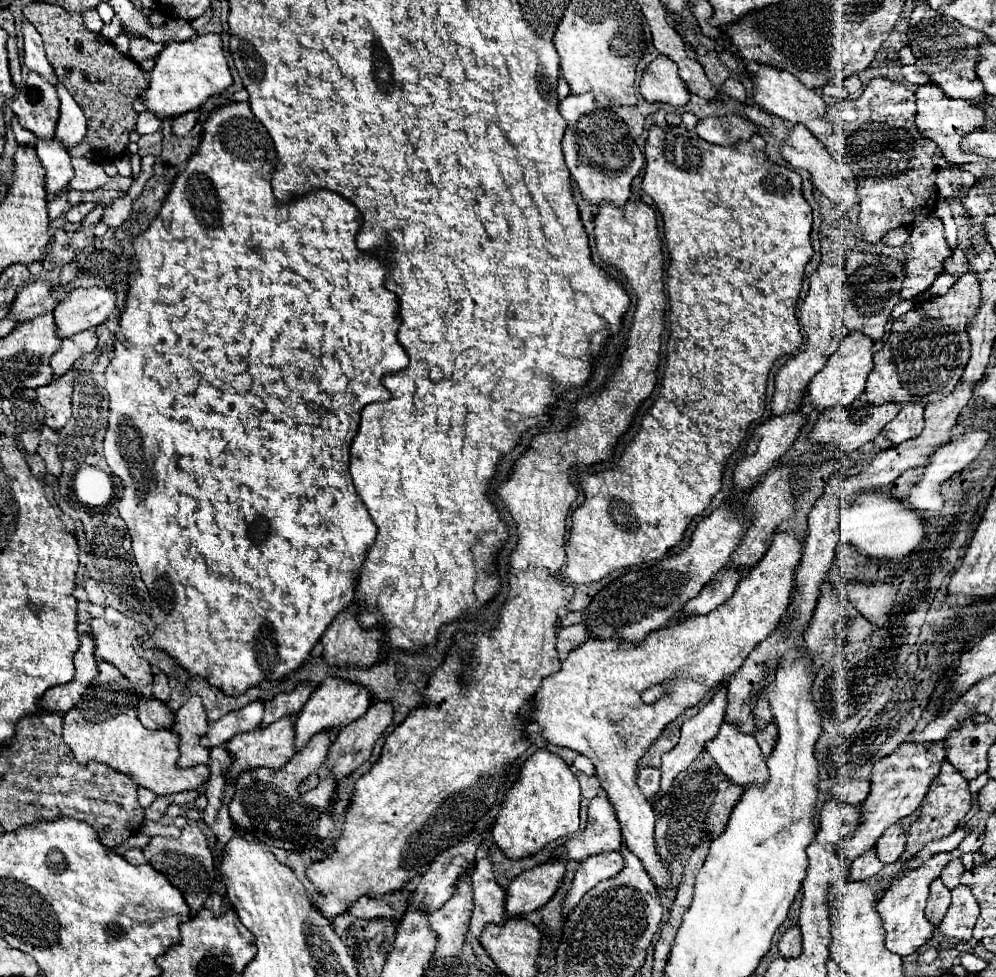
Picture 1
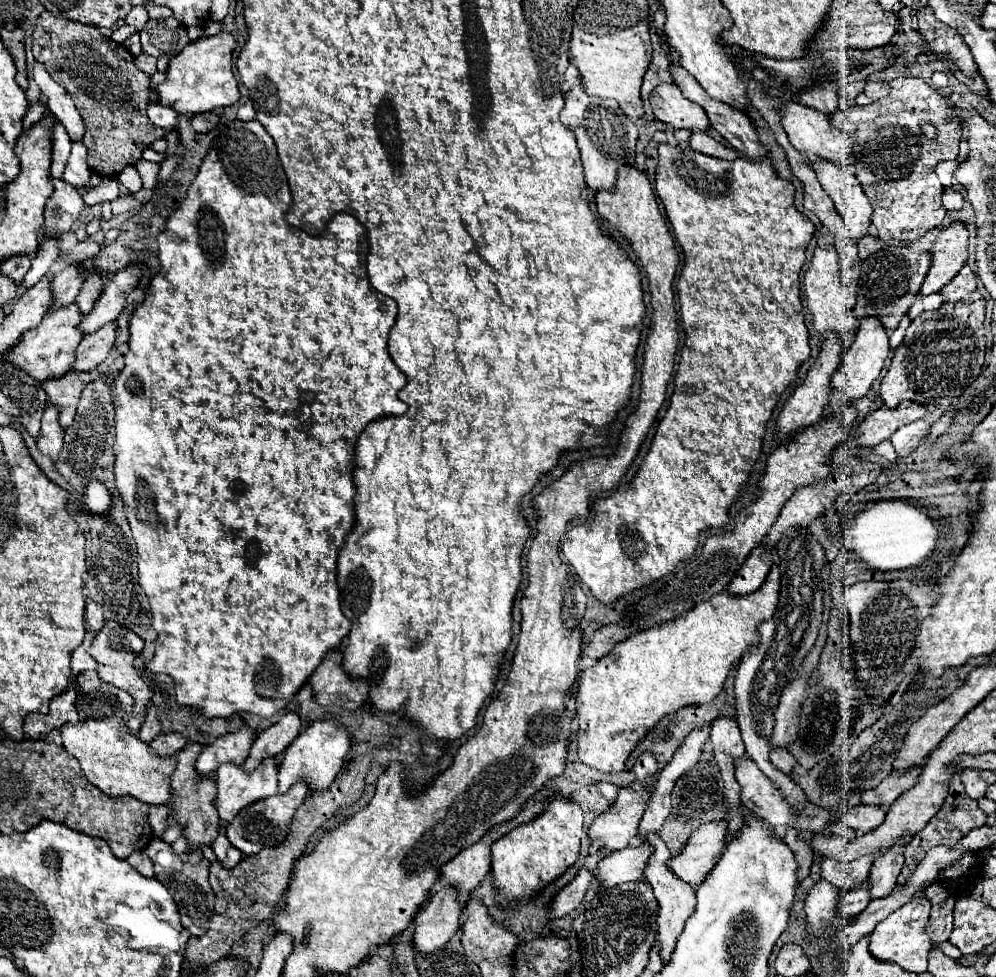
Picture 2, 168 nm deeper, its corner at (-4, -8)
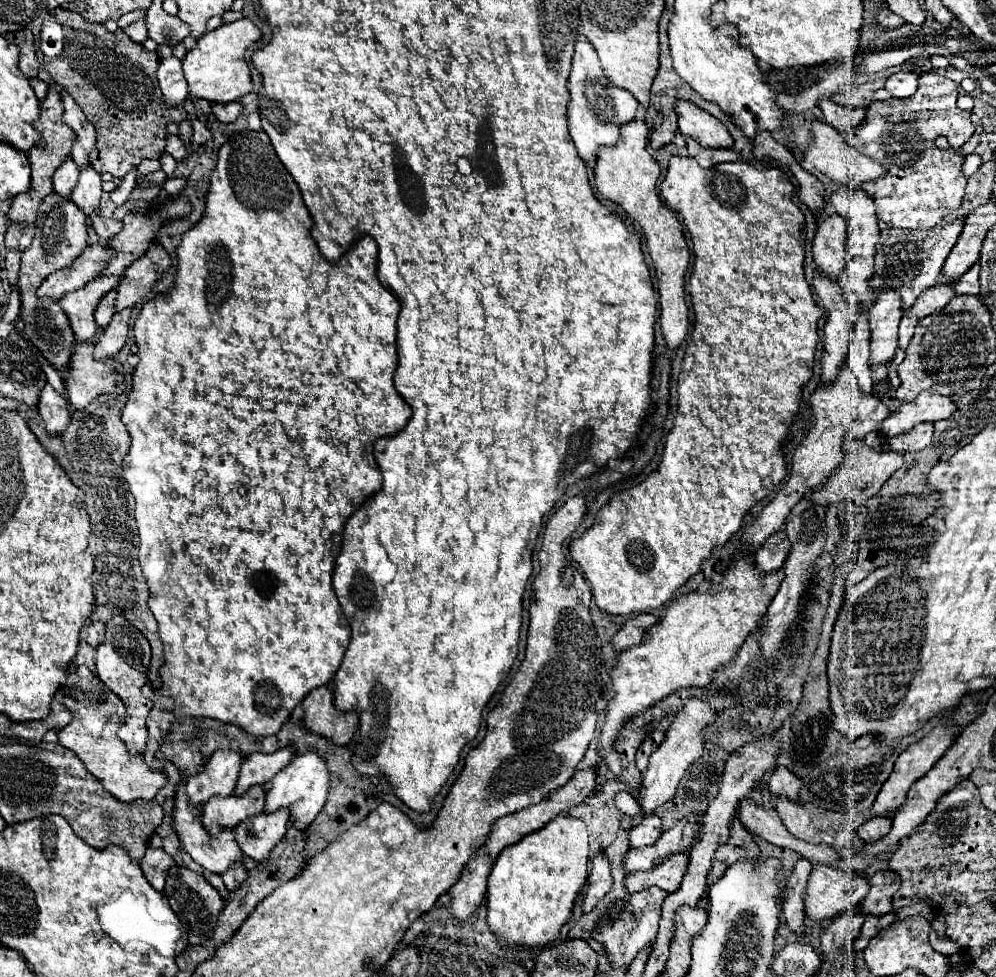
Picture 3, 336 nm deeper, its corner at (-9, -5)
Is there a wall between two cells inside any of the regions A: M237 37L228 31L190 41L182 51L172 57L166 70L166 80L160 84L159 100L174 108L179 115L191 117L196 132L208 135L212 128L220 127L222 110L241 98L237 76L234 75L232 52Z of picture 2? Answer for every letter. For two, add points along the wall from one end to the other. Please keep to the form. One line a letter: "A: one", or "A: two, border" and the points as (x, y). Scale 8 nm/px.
A: two, border (221, 110), (203, 111), (195, 113), (191, 117)

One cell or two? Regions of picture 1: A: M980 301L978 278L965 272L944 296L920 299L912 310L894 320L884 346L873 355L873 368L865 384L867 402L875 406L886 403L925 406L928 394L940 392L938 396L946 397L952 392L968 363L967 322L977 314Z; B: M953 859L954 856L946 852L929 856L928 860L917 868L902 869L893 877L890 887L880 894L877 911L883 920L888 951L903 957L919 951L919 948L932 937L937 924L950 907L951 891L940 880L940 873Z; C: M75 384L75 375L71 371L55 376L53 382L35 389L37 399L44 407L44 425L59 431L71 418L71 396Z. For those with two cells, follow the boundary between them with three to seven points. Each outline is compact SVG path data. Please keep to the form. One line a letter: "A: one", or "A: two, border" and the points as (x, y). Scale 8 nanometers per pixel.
A: one
B: two, border (939, 877), (936, 877), (929, 884), (924, 907), (924, 916), (935, 926)
C: one

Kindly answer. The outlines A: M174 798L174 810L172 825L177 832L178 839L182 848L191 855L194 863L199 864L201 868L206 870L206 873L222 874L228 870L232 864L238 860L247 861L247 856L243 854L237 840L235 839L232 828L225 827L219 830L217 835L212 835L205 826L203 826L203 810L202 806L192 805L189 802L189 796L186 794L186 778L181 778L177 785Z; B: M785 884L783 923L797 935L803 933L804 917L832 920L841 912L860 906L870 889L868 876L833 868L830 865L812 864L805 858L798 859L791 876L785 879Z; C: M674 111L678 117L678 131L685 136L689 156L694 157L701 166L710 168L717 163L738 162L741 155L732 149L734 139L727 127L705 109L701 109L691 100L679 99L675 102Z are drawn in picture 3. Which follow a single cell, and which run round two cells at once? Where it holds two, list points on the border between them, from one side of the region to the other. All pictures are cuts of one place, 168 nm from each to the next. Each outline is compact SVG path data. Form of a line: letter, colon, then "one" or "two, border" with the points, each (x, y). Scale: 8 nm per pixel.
A: one
B: two, border (812, 864), (803, 902), (803, 912), (806, 915)
C: two, border (685, 136), (692, 136), (705, 146), (731, 148)

